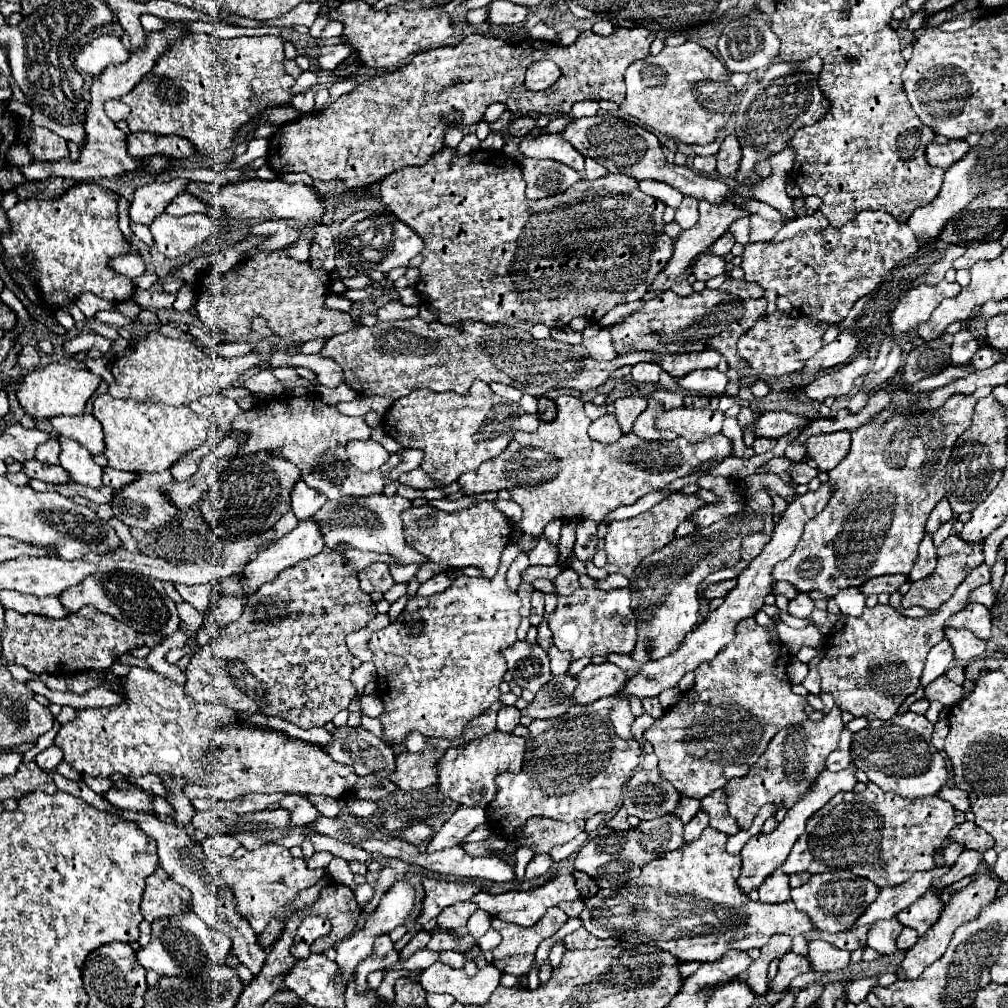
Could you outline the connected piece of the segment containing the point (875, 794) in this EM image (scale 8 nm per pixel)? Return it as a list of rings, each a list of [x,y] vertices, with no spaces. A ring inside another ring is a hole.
[[[868,784],[868,788],[860,794],[838,792],[834,798],[830,798],[830,802],[824,808],[820,808],[814,816],[810,816],[810,820],[806,822],[806,832],[792,846],[786,862],[782,864],[782,870],[790,876],[804,870],[816,874],[816,872],[826,872],[830,868],[848,868],[856,876],[872,880],[878,888],[898,886],[904,884],[914,872],[930,870],[934,866],[934,852],[942,846],[950,830],[956,826],[954,814],[956,814],[954,806],[938,796],[932,796],[932,800],[920,798],[910,802],[896,794],[882,792],[876,784]],[[864,802],[874,814],[866,814]]]

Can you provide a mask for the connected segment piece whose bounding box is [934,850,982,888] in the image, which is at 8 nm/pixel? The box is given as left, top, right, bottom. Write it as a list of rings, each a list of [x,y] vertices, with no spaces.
[[[962,850],[962,854],[958,856],[958,860],[950,868],[950,872],[934,882],[934,888],[942,888],[946,884],[954,884],[954,882],[962,880],[964,876],[972,876],[978,870],[980,862],[982,862],[982,852],[978,852],[978,850]]]

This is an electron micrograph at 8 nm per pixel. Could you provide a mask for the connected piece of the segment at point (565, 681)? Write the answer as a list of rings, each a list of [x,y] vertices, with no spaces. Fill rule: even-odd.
[[[568,674],[552,676],[550,682],[536,692],[534,700],[528,704],[528,708],[522,710],[522,714],[530,718],[556,718],[564,714],[574,704],[572,692],[576,686],[576,678]]]

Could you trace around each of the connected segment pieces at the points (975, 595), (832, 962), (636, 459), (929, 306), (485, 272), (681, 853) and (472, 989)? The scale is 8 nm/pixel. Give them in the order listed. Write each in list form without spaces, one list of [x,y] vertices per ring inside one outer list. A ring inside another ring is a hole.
[[[984,584],[982,588],[976,588],[976,590],[970,594],[968,600],[970,600],[970,602],[980,602],[980,604],[984,604],[986,608],[992,608],[994,602],[996,602],[996,592],[990,588],[990,584]]]
[[[812,940],[808,944],[806,958],[810,960],[812,970],[832,972],[832,970],[842,970],[842,968],[848,966],[850,952],[834,948],[832,944],[826,944],[824,940]]]
[[[560,396],[556,398],[556,420],[554,422],[540,422],[536,432],[516,432],[510,446],[496,458],[486,460],[486,464],[480,464],[474,472],[466,472],[458,478],[464,494],[480,494],[480,492],[498,492],[508,490],[512,500],[522,506],[524,516],[520,520],[520,530],[524,534],[538,536],[542,534],[544,526],[552,518],[566,518],[566,520],[594,520],[602,522],[608,512],[616,510],[624,504],[634,504],[638,498],[652,490],[666,488],[676,478],[692,474],[694,468],[700,468],[706,462],[720,464],[726,458],[732,456],[732,440],[728,440],[724,434],[710,436],[700,442],[688,442],[684,438],[676,438],[674,442],[662,442],[662,440],[642,440],[636,434],[624,434],[616,444],[600,444],[588,436],[590,418],[584,414],[584,402],[576,396]]]
[[[940,282],[938,286],[918,286],[908,290],[908,294],[898,302],[894,312],[890,314],[890,326],[894,336],[914,334],[920,324],[924,324],[932,310],[948,296],[958,296],[960,286],[954,282]]]
[[[444,146],[438,150],[424,166],[406,166],[402,170],[396,170],[380,180],[380,192],[382,202],[390,212],[394,212],[402,222],[406,222],[414,232],[422,236],[426,242],[426,248],[422,250],[424,262],[420,264],[420,278],[416,282],[416,290],[422,296],[422,300],[434,308],[438,308],[440,316],[438,320],[442,324],[454,324],[462,320],[480,320],[486,324],[508,324],[518,326],[522,330],[530,330],[534,324],[546,324],[550,328],[566,326],[574,316],[584,316],[588,320],[602,318],[608,310],[612,310],[618,304],[640,300],[646,292],[656,274],[666,266],[666,262],[672,256],[672,238],[664,234],[664,204],[652,196],[646,196],[638,188],[638,180],[624,176],[624,174],[606,174],[598,180],[580,180],[574,184],[574,188],[568,188],[564,194],[546,198],[546,200],[528,200],[524,194],[524,178],[520,172],[520,166],[514,158],[506,156],[504,152],[492,152],[492,150],[476,150],[474,154],[456,154],[454,148]],[[516,274],[522,274],[526,282],[522,286],[516,286]]]
[[[706,828],[698,840],[648,862],[636,880],[630,880],[620,888],[600,890],[596,896],[586,898],[586,908],[580,914],[584,928],[596,938],[618,938],[624,942],[654,944],[684,962],[714,962],[730,948],[742,952],[750,948],[762,948],[776,932],[798,936],[814,930],[810,918],[804,912],[798,912],[794,902],[762,904],[752,902],[746,894],[742,894],[736,884],[736,878],[740,874],[740,856],[730,856],[726,852],[726,840],[726,834],[714,828]]]
[[[436,962],[422,972],[421,984],[428,993],[452,994],[460,1004],[486,1004],[500,984],[500,976],[502,972],[492,964],[478,970],[474,978],[468,978],[464,970],[454,970]]]

